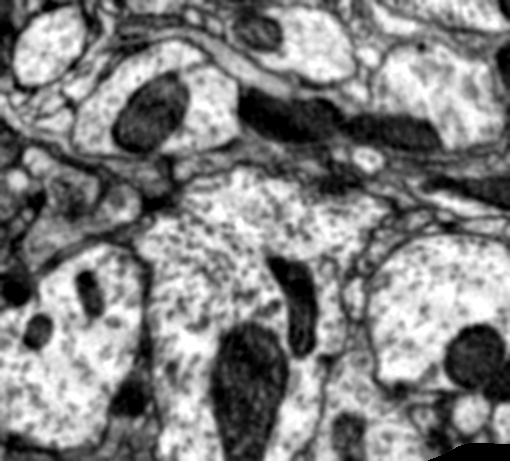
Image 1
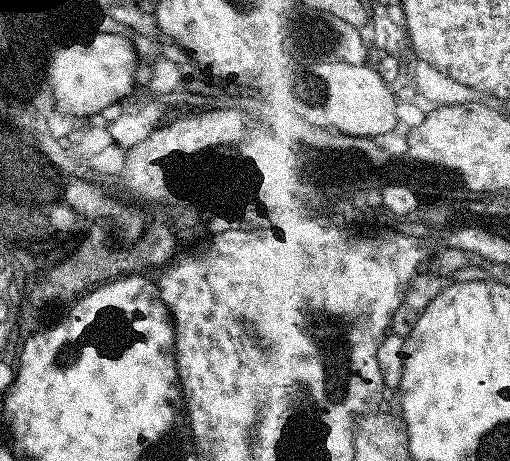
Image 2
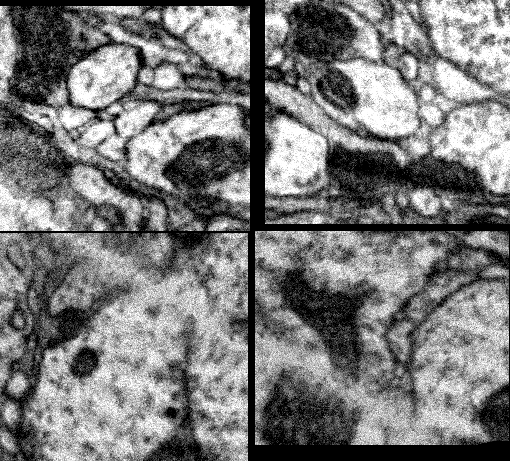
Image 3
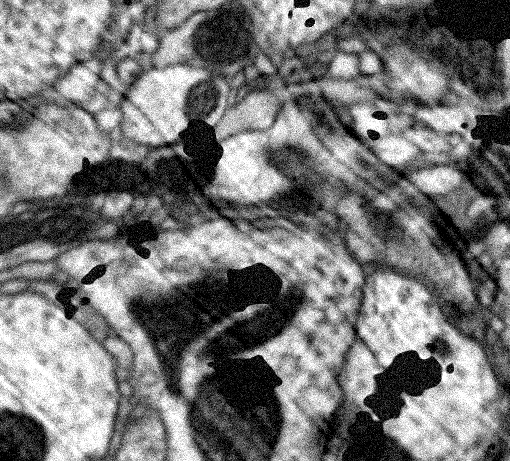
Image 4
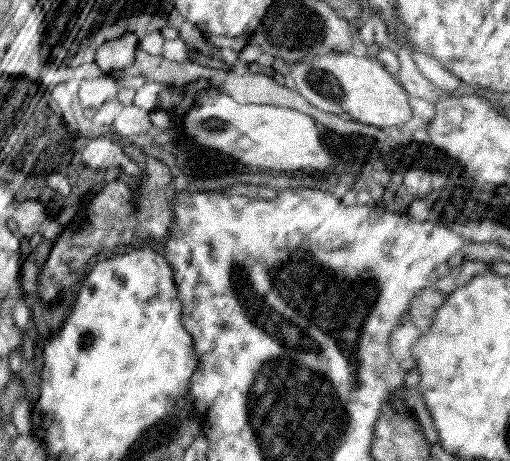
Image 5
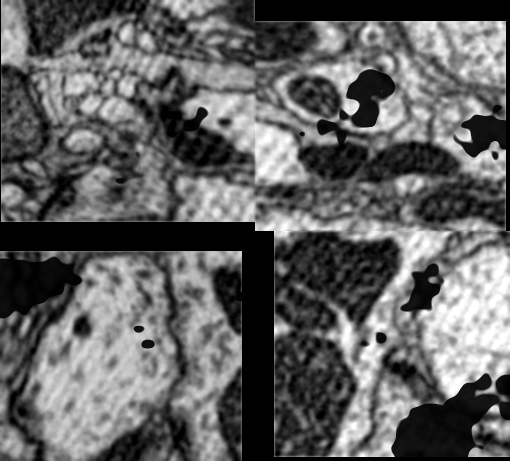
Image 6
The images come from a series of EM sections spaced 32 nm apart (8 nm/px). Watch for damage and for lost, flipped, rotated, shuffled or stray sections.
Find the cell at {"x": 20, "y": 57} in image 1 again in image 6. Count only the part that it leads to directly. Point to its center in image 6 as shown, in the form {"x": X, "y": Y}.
{"x": 97, "y": 45}

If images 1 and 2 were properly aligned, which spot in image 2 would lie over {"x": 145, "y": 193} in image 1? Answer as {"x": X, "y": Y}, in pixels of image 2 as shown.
{"x": 179, "y": 238}

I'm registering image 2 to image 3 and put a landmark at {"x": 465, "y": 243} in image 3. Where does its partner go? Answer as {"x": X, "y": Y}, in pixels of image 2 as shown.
{"x": 448, "y": 245}

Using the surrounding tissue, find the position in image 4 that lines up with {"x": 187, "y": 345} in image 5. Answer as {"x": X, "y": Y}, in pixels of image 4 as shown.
{"x": 348, "y": 359}

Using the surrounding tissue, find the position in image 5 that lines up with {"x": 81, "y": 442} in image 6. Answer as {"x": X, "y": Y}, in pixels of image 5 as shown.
{"x": 104, "y": 442}

